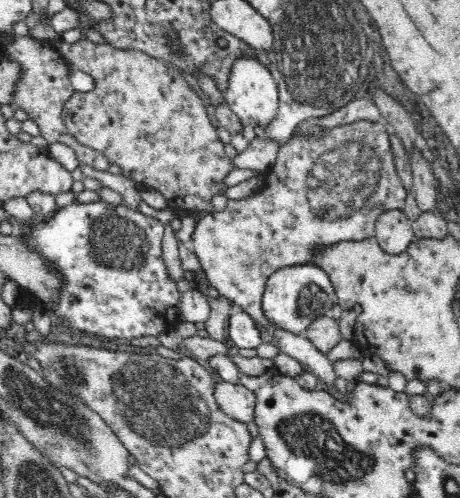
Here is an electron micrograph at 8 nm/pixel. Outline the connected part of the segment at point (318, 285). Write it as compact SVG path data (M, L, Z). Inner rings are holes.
M296 264L280 268L267 281L262 299L262 311L272 325L280 329L304 335L305 328L313 320L323 317L330 308L337 304L337 295L328 274L315 264Z

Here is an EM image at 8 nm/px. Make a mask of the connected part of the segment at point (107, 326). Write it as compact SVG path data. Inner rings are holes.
M99 200L90 203L74 202L68 204L65 208L58 209L57 212L46 220L37 218L35 223L27 226L22 236L25 236L27 240L27 246L33 248L35 252L43 254L47 258L50 267L54 267L65 277L65 288L61 291L60 300L52 306L52 311L58 317L56 326L66 325L71 329L76 329L82 332L105 336L109 339L114 338L126 338L131 340L132 338L139 338L141 336L159 336L161 332L166 330L174 330L179 324L180 310L179 300L181 299L180 292L178 291L178 284L168 279L168 271L166 271L166 265L164 265L164 259L162 259L162 242L165 234L165 225L162 222L145 216L138 211L130 210L126 205L113 205L104 200Z

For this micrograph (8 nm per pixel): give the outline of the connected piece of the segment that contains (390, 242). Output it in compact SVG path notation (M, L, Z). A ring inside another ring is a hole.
M398 210L384 212L377 217L375 238L379 246L392 255L405 252L416 240L412 221Z

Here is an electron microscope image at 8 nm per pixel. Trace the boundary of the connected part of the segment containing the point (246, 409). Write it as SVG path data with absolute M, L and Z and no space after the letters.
M221 379L215 382L214 396L218 406L228 417L247 423L254 418L255 394L242 383Z

